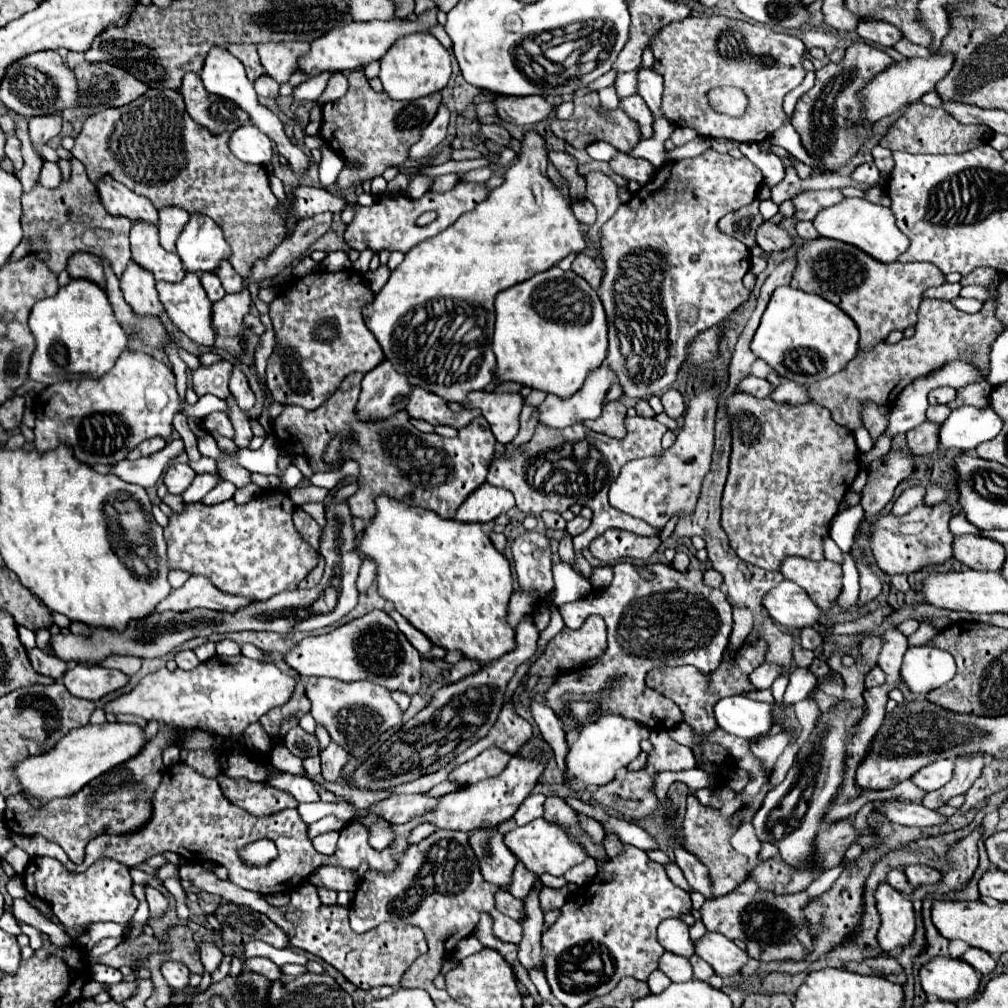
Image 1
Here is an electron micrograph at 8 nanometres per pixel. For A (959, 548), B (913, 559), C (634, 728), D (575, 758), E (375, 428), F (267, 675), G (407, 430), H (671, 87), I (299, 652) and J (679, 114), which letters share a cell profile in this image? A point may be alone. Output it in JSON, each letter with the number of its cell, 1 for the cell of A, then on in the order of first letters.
{"A":1,"B":2,"C":3,"D":3,"E":4,"F":5,"G":4,"H":6,"I":7,"J":6}

